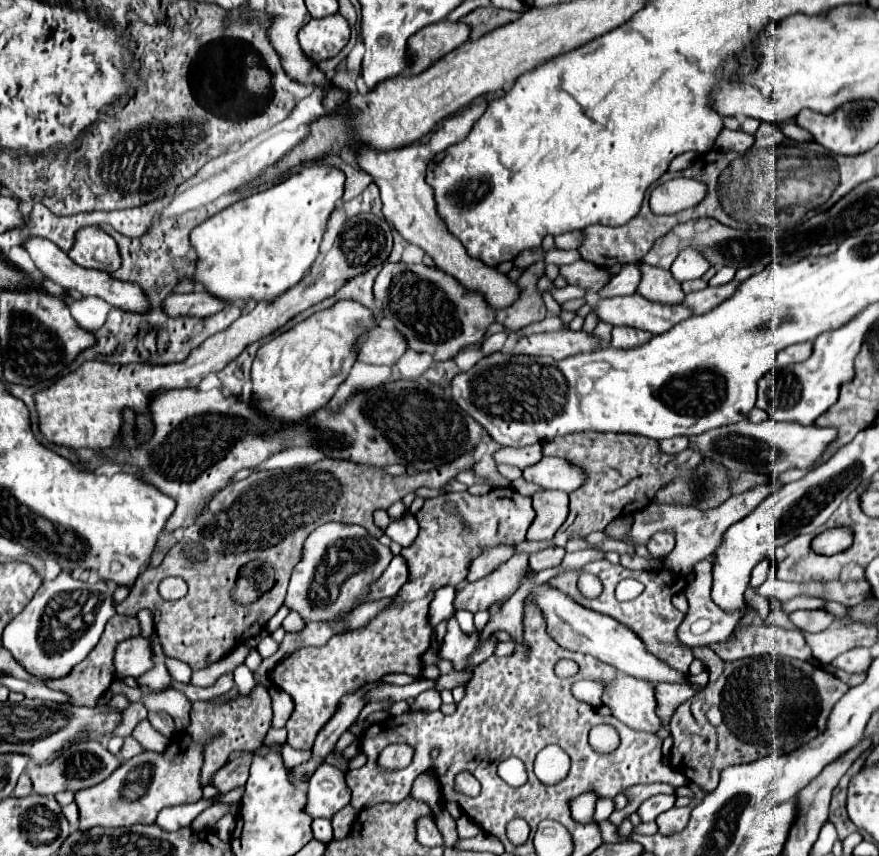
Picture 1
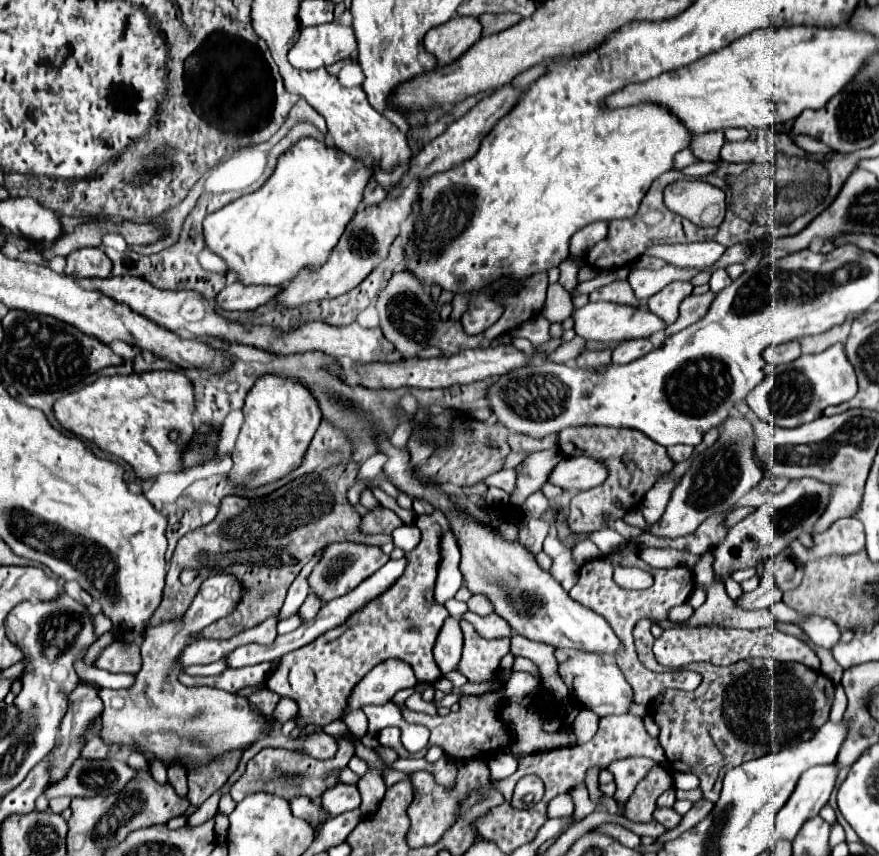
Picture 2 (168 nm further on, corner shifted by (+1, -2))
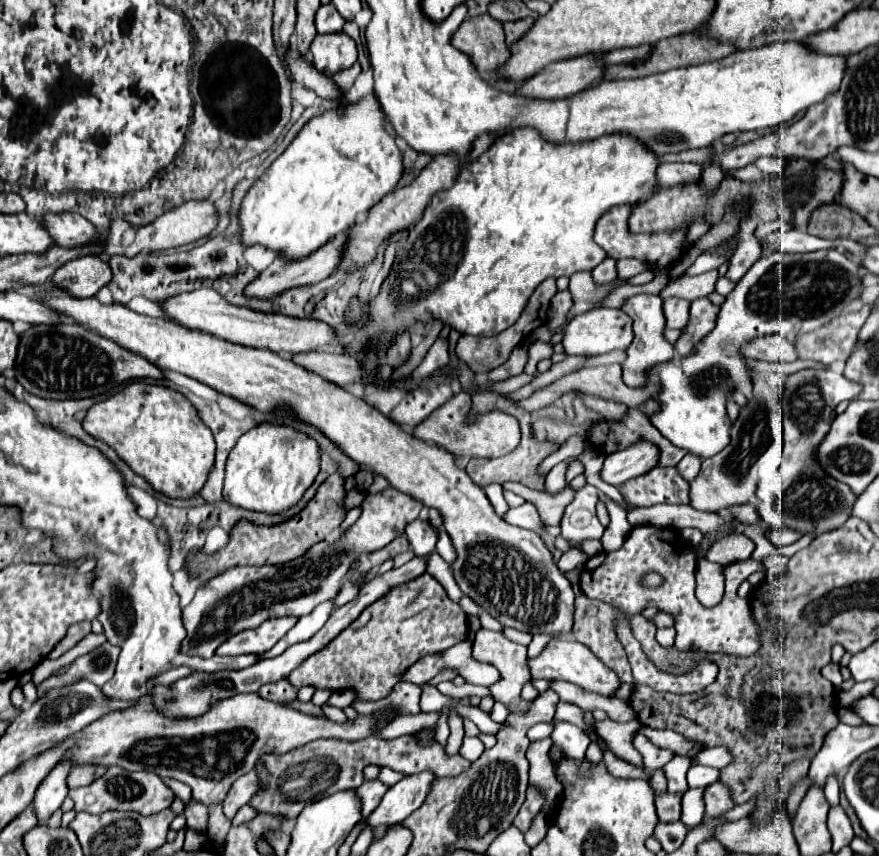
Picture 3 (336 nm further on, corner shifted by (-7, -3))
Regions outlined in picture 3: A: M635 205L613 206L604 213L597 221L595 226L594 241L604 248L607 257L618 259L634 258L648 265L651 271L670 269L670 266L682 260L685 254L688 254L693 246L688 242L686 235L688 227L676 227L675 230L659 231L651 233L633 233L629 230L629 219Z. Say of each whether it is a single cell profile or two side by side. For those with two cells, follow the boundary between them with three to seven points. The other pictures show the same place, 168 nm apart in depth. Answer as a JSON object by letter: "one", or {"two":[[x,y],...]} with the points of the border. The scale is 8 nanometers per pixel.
{"A":"one"}

